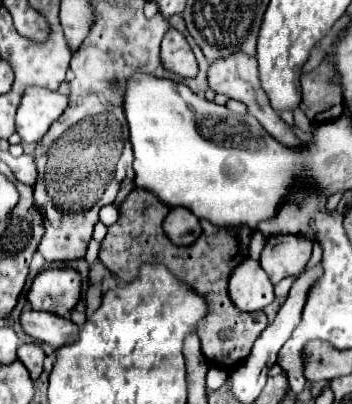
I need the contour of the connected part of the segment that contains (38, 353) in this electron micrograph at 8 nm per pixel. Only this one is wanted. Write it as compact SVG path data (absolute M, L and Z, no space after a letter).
M22 344L18 348L18 360L28 368L32 380L38 380L38 376L42 374L42 364L44 364L44 350L38 344Z

